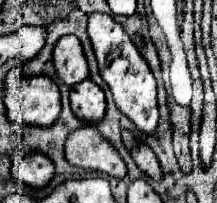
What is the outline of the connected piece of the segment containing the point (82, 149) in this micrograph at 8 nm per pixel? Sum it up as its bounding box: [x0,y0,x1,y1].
[66,125,126,179]

